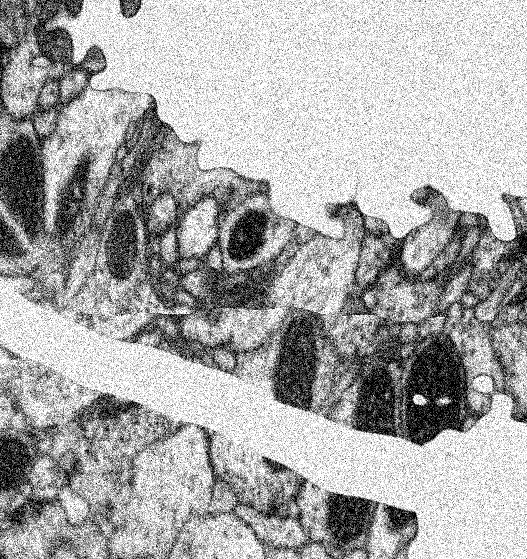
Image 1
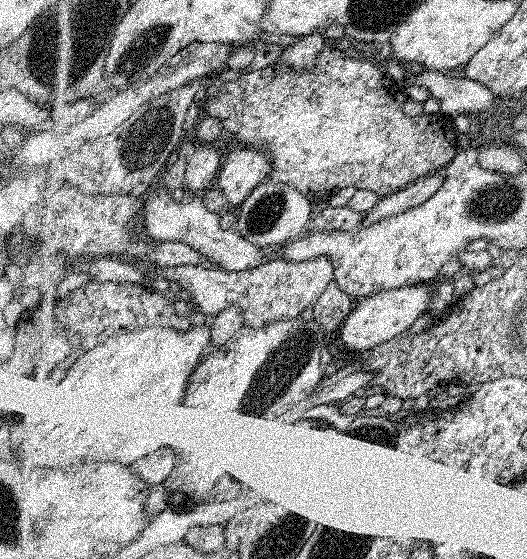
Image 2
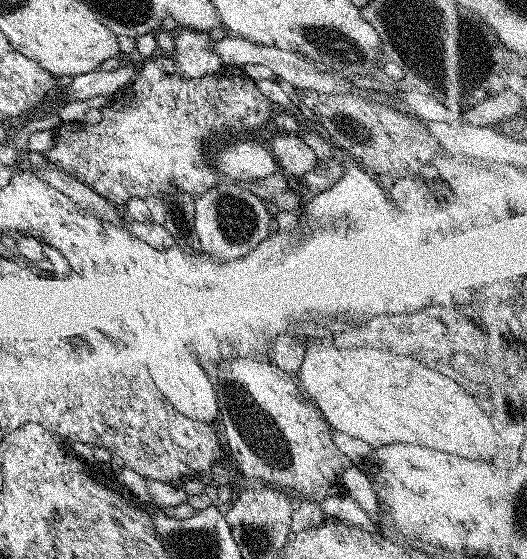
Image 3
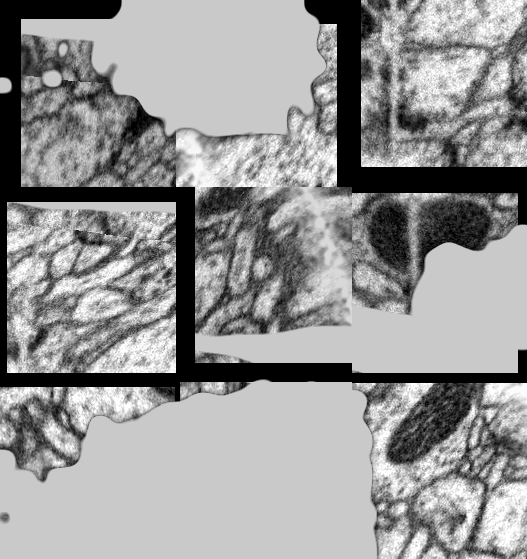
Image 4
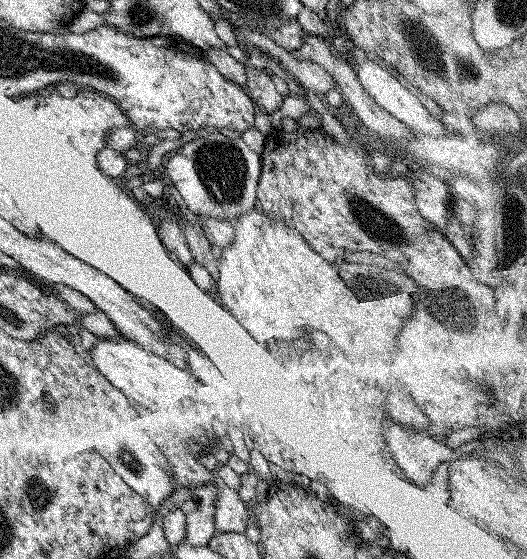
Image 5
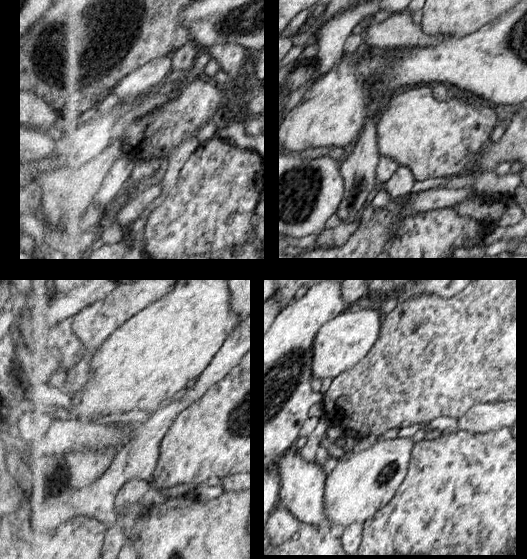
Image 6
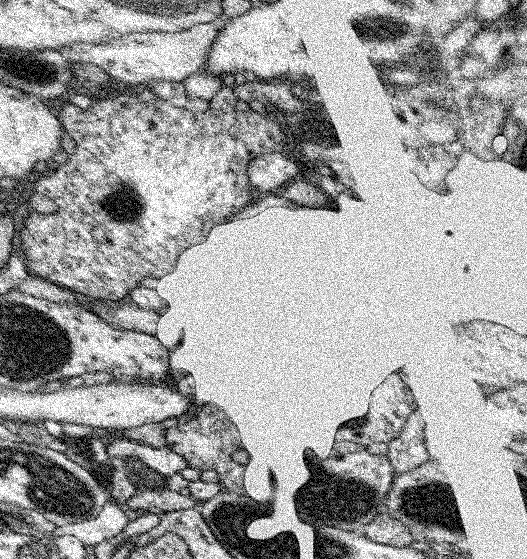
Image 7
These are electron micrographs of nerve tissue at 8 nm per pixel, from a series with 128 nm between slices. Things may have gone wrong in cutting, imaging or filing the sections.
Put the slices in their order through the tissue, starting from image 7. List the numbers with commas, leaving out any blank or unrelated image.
7, 1, 2, 3, 4, 6, 5

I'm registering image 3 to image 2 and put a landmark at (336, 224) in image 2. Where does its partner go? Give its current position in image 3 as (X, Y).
(178, 256)

